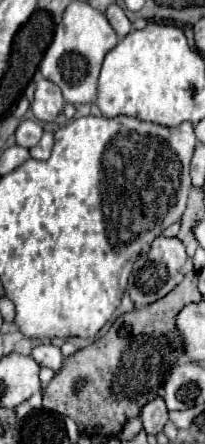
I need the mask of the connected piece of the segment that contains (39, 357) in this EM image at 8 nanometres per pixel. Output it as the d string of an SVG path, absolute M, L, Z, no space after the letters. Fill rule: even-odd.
M45 343L45 345L37 345L33 351L31 351L31 357L41 365L41 367L49 367L53 371L59 371L61 365L63 365L63 355L59 351L57 345L51 345L51 343Z

